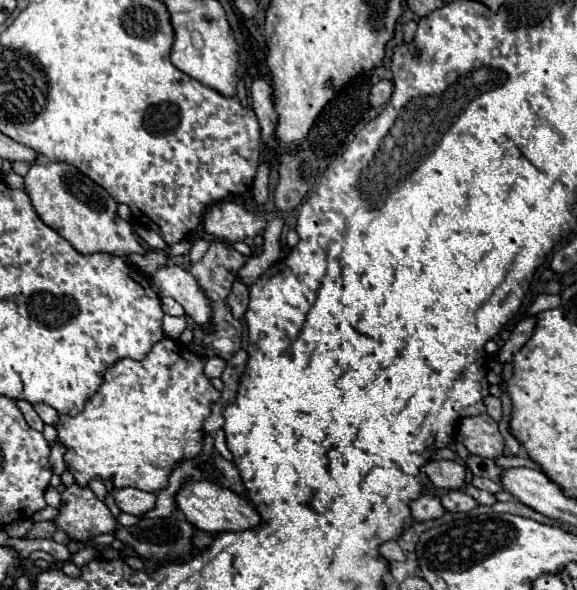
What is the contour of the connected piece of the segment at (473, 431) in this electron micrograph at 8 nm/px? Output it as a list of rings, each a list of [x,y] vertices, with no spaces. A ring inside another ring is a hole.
[[[487,413],[461,419],[457,441],[461,441],[469,453],[479,457],[497,459],[503,455],[503,437],[497,423]]]

